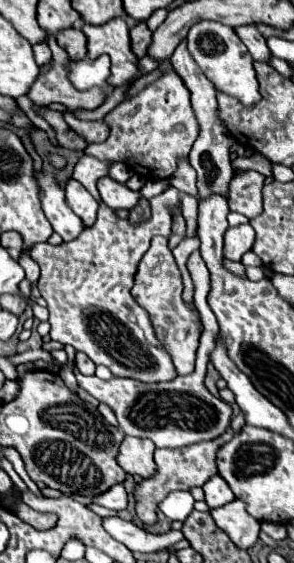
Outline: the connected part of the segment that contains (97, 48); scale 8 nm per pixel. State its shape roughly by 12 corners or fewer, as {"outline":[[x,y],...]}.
{"outline":[[83,23],[87,57],[111,57],[111,87],[137,75],[129,27]]}

